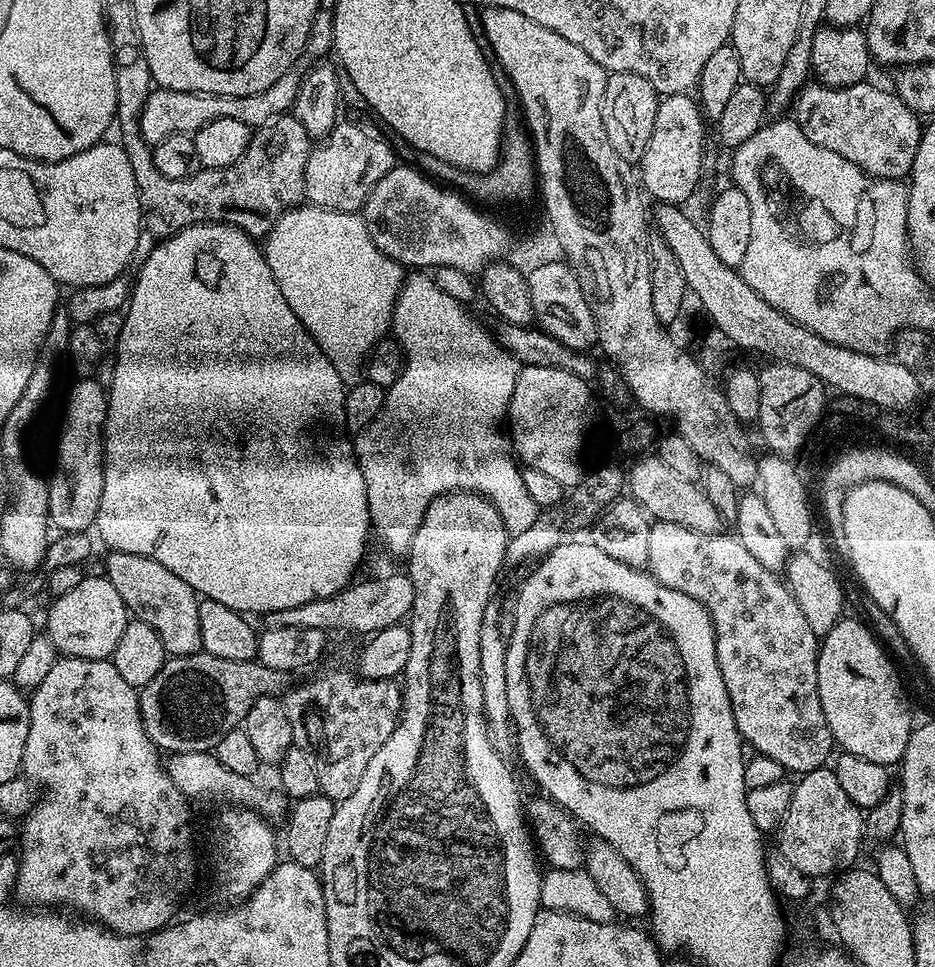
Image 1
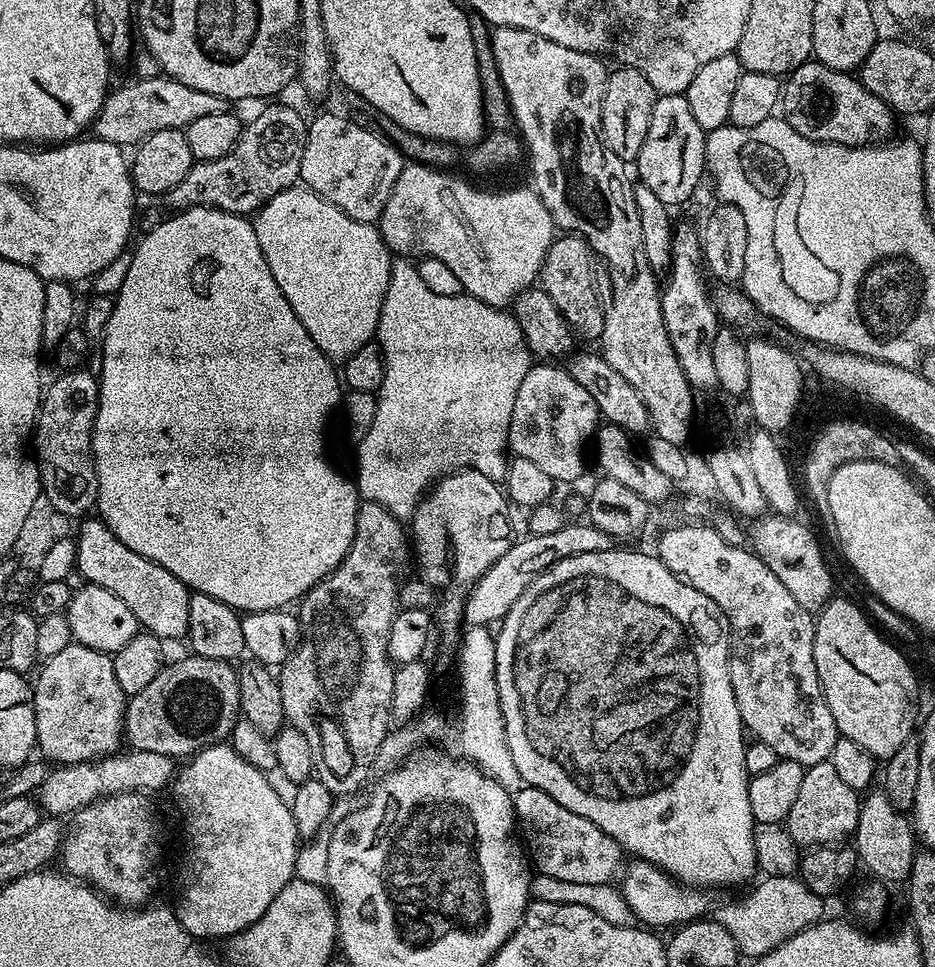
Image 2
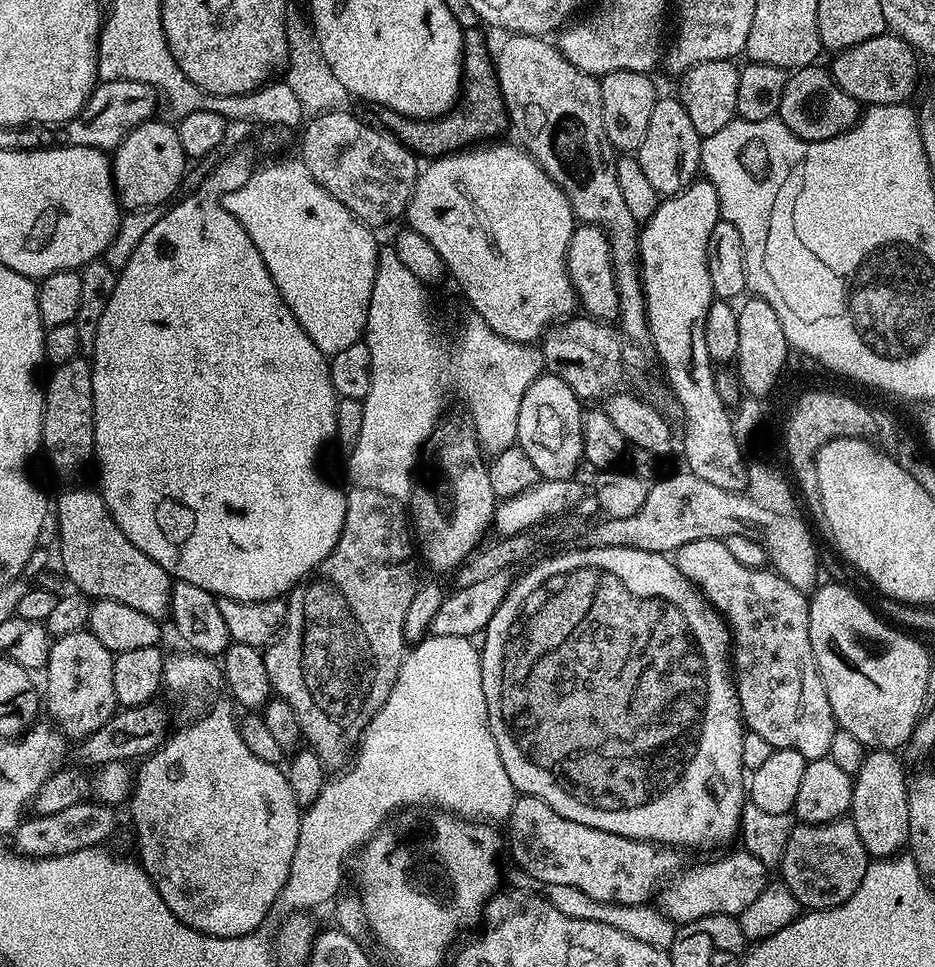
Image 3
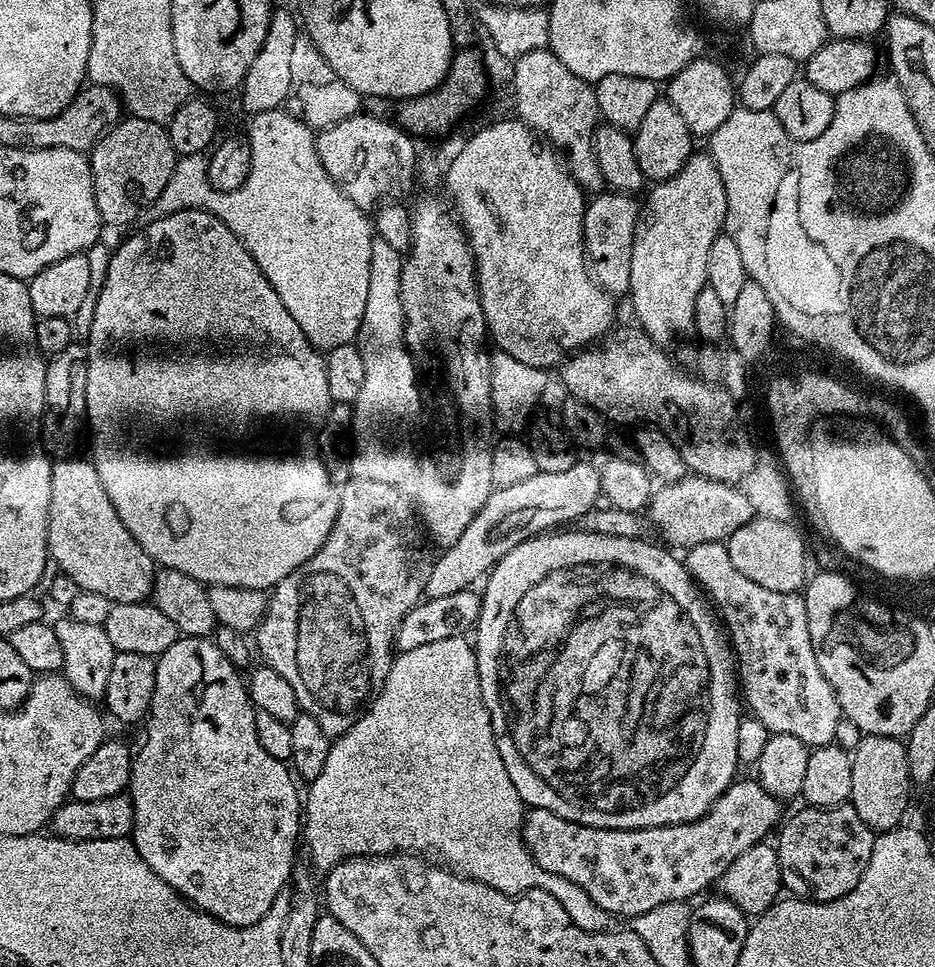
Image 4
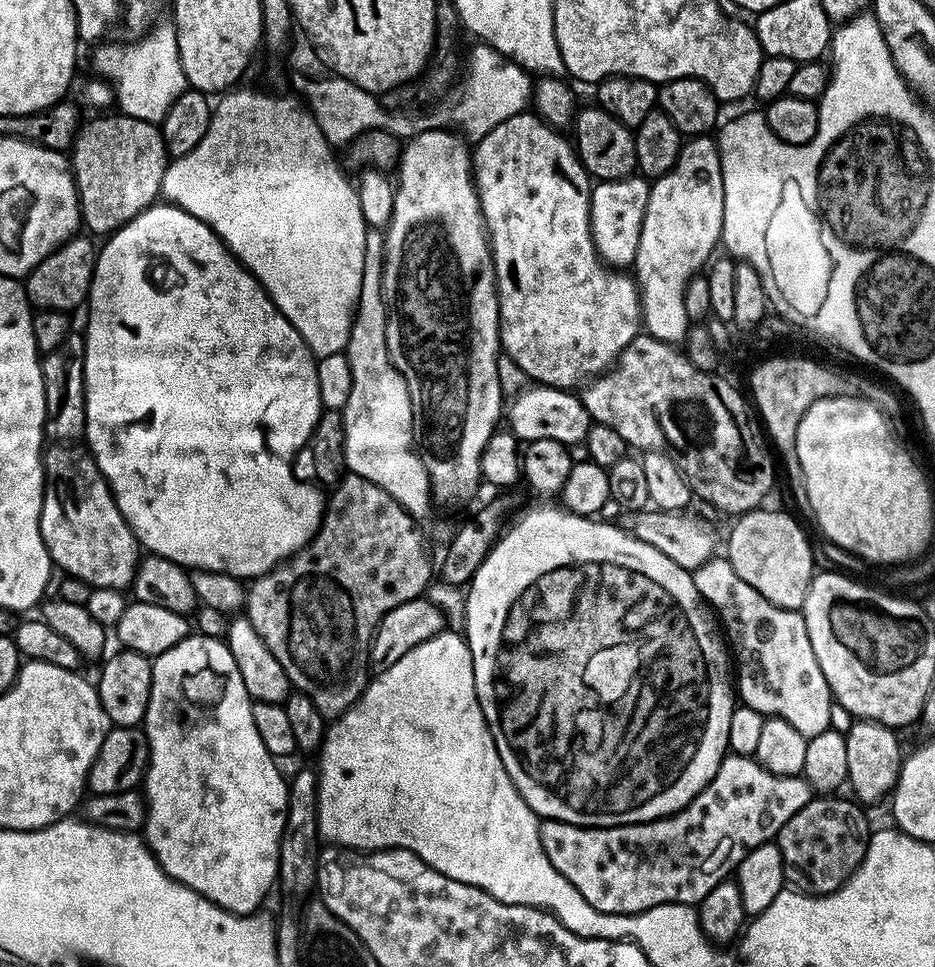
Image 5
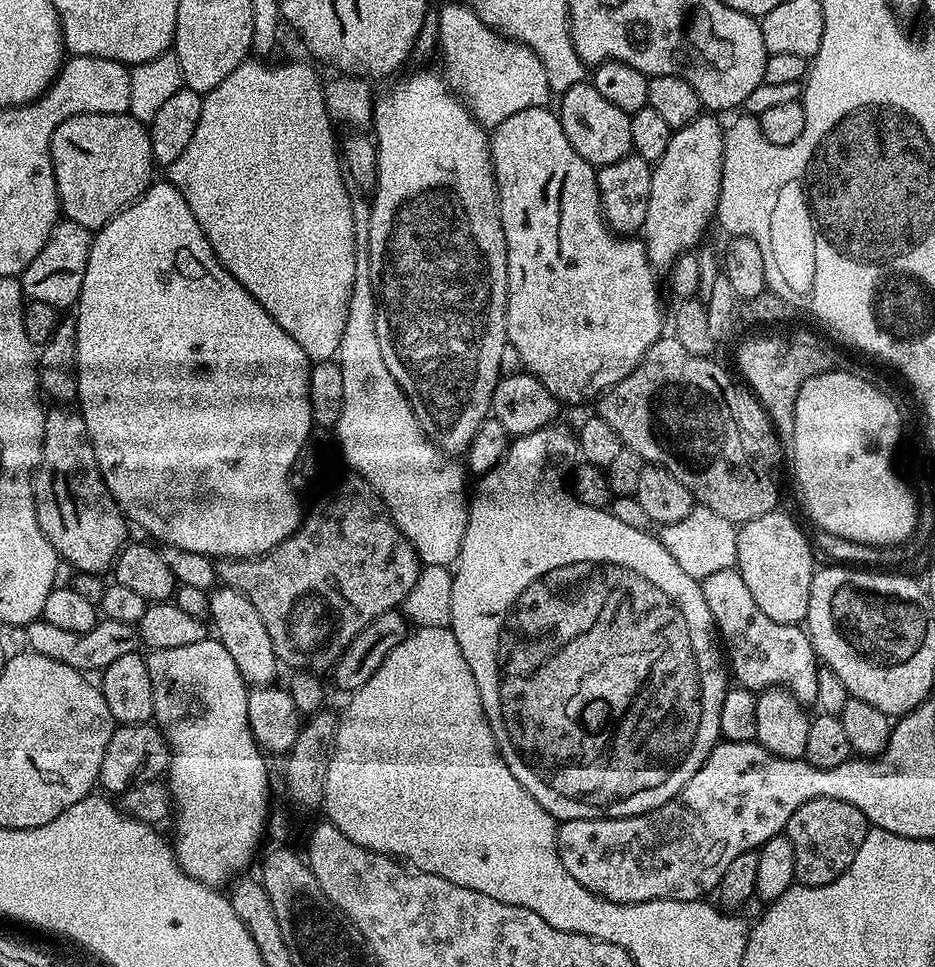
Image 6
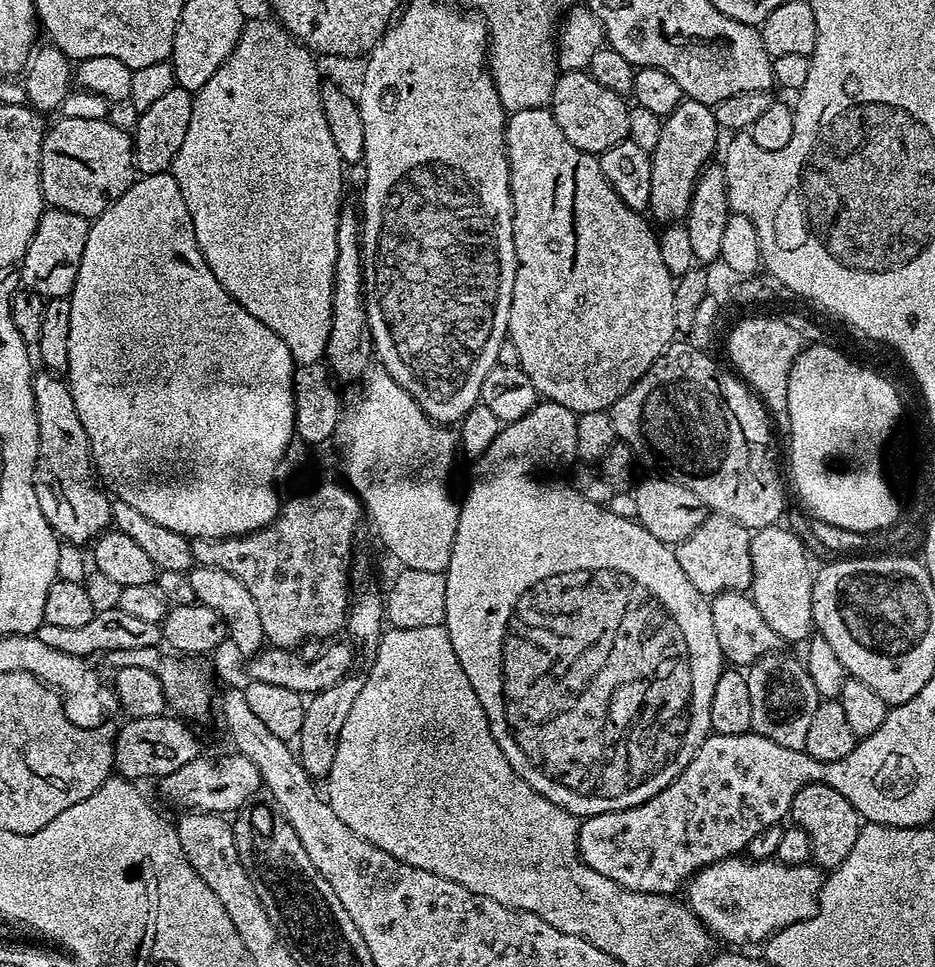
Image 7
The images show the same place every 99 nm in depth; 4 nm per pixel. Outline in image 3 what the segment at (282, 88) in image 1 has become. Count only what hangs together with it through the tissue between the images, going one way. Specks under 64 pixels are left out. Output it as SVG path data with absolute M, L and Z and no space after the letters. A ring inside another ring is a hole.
M106 80L97 83L82 110L65 124L59 125L59 143L69 148L99 148L114 150L138 125L153 119L158 112L158 93L146 82Z

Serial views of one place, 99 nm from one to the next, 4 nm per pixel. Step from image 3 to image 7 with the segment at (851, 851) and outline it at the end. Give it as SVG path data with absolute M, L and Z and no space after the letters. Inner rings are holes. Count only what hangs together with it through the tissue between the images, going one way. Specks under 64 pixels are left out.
M807 784L794 796L789 812L791 823L806 830L811 840L813 863L822 870L834 870L854 848L862 827L862 817L846 798L825 784Z

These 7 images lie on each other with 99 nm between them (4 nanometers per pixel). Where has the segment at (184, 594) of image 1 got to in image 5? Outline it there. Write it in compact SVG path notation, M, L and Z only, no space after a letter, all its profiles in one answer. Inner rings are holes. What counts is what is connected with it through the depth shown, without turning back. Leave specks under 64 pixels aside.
M72 442L49 443L42 455L44 501L40 529L53 565L67 575L81 579L91 589L127 589L136 573L136 565L142 559L141 545L126 518L122 518L96 461L87 447Z

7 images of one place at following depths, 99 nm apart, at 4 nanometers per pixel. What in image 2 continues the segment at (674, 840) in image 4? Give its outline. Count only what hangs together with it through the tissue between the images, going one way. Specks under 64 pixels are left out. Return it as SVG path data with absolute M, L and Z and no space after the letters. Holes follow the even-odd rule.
M527 786L512 796L512 808L516 812L516 823L523 847L529 861L548 876L549 881L561 880L575 884L612 884L621 875L626 853L618 841L610 838L606 830L594 826L590 818L566 810L566 806L554 802L550 794Z

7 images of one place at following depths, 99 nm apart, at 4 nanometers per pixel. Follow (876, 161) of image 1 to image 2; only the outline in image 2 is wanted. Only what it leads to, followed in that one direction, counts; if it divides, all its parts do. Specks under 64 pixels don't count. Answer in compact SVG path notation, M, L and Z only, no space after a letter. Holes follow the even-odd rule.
M815 58L789 72L783 81L782 116L798 134L806 138L845 144L851 148L878 144L893 135L894 111L887 102L872 94L855 75L830 70Z

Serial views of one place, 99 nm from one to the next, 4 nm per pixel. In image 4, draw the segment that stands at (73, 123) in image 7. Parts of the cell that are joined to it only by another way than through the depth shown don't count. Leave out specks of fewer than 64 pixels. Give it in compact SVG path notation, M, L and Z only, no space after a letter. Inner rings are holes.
M135 118L121 119L108 129L104 137L90 150L94 202L98 202L98 214L105 225L124 228L143 217L144 211L162 194L178 153L168 137L165 125Z

